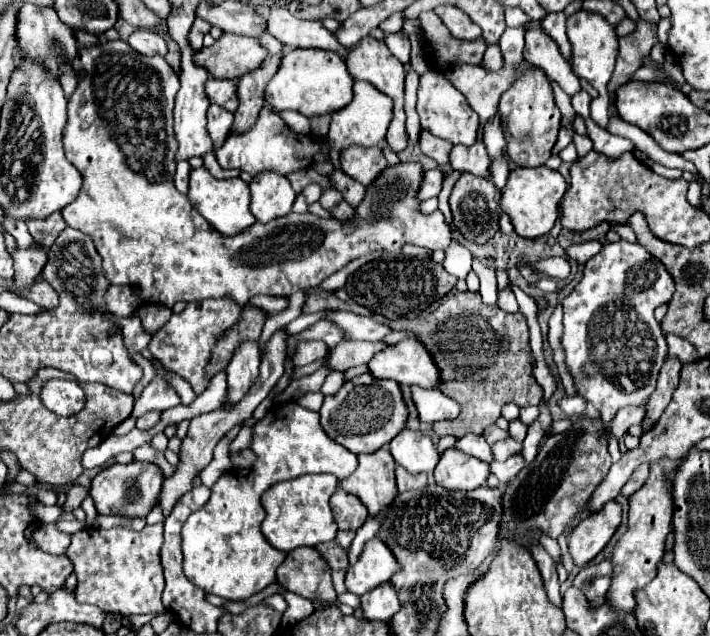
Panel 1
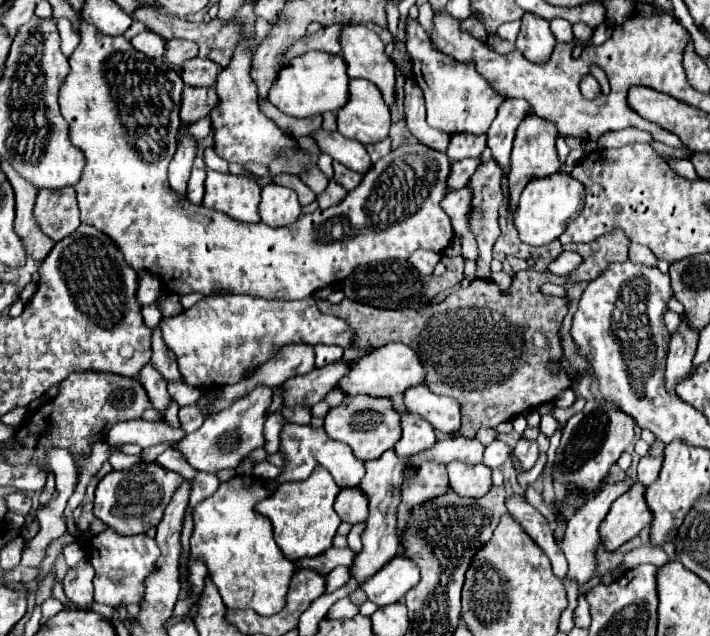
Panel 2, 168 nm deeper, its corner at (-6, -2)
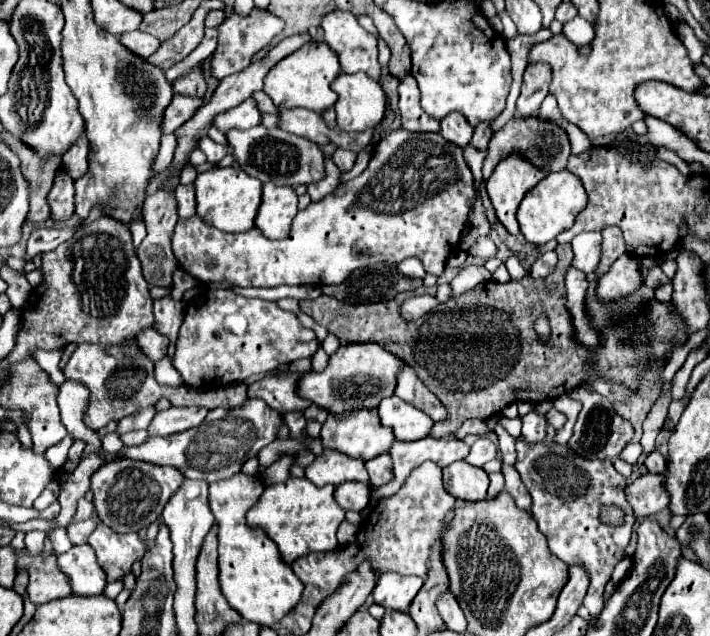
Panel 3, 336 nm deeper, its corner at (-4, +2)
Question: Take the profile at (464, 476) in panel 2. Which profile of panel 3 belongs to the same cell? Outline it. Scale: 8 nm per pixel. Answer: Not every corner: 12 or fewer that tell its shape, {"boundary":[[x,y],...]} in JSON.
{"boundary":[[465,461],[443,469],[453,497],[483,501],[487,473]]}

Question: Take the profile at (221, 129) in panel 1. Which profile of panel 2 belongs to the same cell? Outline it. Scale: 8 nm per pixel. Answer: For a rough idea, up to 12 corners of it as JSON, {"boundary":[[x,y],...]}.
{"boundary":[[209,117],[199,119],[187,127],[187,131],[179,129],[177,143],[183,135],[191,135],[193,139],[207,137],[211,127]]}

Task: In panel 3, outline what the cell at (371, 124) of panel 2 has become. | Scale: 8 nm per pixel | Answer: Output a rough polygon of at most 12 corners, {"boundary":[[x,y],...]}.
{"boundary":[[365,73],[333,81],[337,127],[373,129],[385,115],[385,93]]}

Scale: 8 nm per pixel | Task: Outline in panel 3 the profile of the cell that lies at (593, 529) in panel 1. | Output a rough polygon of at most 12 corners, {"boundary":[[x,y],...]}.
{"boundary":[[645,473],[625,487],[635,519],[669,505],[663,475]]}

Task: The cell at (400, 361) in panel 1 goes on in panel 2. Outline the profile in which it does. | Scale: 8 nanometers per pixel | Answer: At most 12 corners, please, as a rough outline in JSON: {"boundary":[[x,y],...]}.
{"boundary":[[389,343],[351,361],[347,395],[389,397],[425,381],[415,351]]}

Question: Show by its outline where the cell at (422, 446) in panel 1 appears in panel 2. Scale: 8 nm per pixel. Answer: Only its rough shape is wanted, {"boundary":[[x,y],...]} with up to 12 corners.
{"boundary":[[399,413],[403,435],[399,457],[415,455],[435,443],[433,425],[421,415]]}

